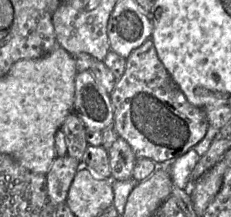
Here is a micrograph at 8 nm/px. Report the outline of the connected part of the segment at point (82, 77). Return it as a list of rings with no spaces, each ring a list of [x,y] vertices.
[[[90,70],[79,71],[74,82],[72,112],[84,126],[99,131],[113,126],[114,112],[110,96],[96,81]]]

